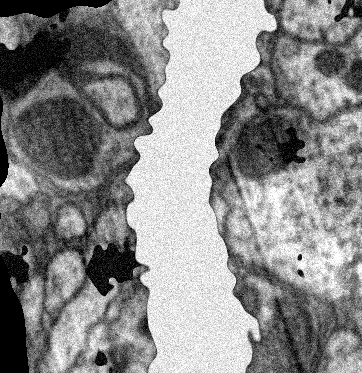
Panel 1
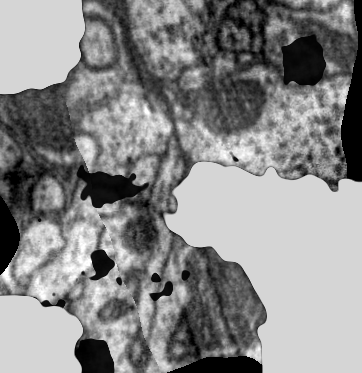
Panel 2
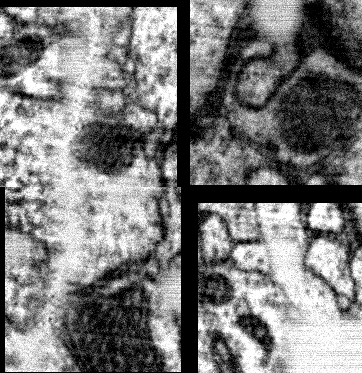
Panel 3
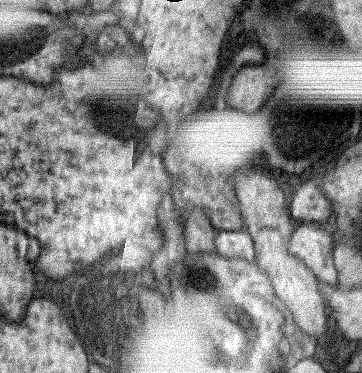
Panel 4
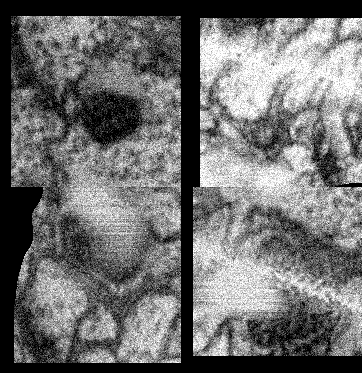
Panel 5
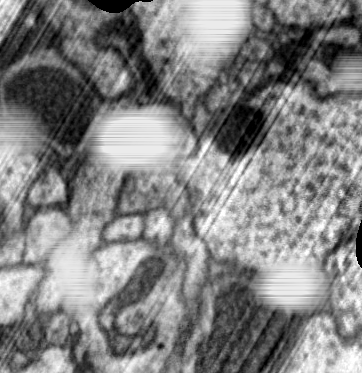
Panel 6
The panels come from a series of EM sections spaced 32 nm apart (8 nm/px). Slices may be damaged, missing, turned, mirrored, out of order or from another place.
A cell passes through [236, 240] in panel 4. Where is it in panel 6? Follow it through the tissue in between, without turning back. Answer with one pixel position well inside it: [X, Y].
[124, 228]

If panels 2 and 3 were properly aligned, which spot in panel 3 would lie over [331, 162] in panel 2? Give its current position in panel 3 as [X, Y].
[6, 176]

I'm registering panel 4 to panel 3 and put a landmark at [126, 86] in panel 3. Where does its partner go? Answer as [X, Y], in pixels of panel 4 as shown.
[135, 54]

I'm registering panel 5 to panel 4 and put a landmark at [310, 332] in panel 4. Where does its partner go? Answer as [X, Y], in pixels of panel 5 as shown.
[294, 114]

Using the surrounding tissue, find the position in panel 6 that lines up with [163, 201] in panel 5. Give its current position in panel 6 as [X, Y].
[106, 61]

